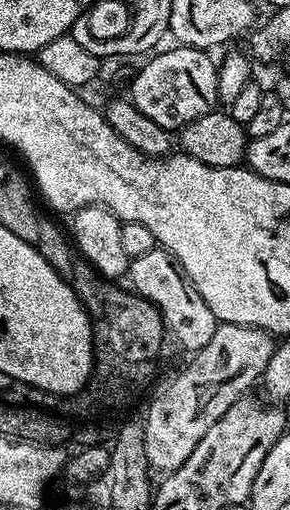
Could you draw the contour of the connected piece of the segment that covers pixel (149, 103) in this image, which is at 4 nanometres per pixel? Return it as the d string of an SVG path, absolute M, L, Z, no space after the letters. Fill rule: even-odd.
M190 45L173 48L163 48L149 58L151 61L135 75L128 100L131 105L144 111L152 123L160 123L160 127L171 131L181 131L192 119L215 112L219 104L218 66L207 50L194 49Z

